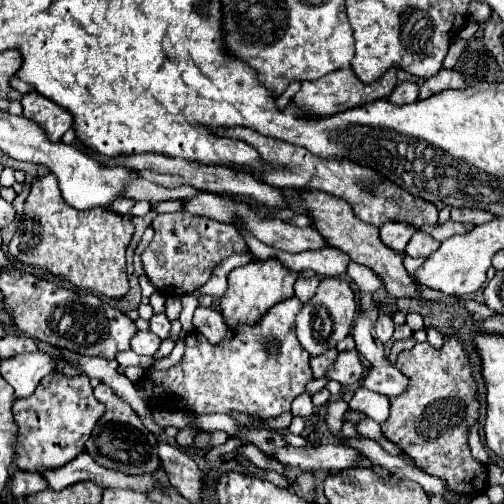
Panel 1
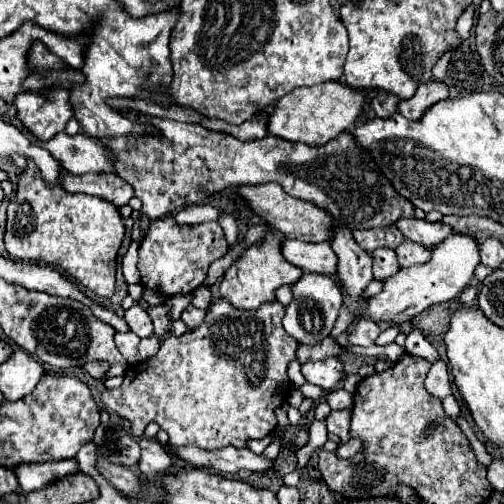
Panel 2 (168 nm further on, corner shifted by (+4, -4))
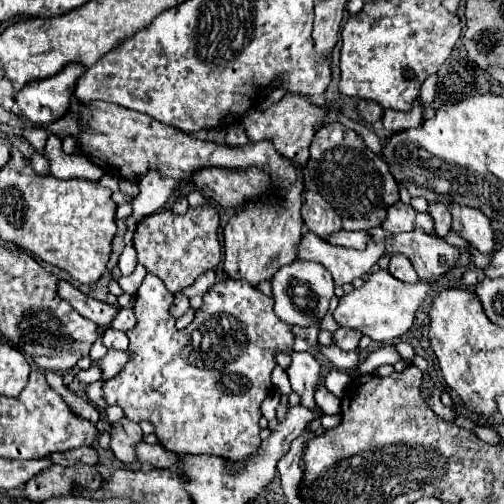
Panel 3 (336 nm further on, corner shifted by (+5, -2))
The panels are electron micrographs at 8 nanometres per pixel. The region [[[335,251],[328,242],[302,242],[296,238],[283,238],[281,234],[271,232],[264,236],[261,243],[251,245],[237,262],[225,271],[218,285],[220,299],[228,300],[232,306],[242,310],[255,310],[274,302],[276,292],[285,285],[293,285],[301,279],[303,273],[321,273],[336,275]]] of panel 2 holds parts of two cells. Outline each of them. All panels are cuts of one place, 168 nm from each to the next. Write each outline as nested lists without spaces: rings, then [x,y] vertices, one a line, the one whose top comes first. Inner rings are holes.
[[[271,232],[264,236],[261,243],[251,245],[243,255],[240,255],[237,262],[231,264],[225,271],[218,285],[218,295],[220,299],[228,300],[232,306],[242,310],[255,310],[267,304],[274,302],[276,292],[285,285],[293,285],[303,276],[302,270],[289,264],[280,254],[282,247],[281,234]]]
[[[283,238],[280,254],[289,264],[297,266],[303,273],[321,273],[335,276],[335,251],[328,242],[302,242],[296,238]]]

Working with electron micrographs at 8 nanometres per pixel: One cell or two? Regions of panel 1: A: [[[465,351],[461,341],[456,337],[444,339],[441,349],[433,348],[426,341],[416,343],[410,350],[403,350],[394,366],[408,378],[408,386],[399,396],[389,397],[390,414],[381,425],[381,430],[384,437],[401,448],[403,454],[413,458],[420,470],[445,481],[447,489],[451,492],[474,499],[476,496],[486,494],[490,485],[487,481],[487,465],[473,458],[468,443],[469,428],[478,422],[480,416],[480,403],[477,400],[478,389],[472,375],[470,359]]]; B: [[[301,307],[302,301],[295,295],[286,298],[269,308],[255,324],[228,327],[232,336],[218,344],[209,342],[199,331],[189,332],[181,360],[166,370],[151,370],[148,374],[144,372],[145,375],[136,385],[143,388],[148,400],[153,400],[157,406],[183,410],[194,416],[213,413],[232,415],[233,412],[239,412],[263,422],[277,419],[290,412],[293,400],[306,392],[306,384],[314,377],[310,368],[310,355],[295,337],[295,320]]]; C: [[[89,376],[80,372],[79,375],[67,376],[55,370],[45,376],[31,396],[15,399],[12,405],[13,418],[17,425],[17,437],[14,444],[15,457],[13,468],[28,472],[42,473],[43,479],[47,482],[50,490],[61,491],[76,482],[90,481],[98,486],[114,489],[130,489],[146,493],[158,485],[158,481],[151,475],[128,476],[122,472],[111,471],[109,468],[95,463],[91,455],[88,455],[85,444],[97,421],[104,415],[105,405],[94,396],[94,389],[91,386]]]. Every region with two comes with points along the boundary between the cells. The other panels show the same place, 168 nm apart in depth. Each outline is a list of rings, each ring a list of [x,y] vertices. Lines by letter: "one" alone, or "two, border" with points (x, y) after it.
A: one
B: one
C: two, border (84, 451), (81, 451), (64, 464), (46, 469), (42, 473)

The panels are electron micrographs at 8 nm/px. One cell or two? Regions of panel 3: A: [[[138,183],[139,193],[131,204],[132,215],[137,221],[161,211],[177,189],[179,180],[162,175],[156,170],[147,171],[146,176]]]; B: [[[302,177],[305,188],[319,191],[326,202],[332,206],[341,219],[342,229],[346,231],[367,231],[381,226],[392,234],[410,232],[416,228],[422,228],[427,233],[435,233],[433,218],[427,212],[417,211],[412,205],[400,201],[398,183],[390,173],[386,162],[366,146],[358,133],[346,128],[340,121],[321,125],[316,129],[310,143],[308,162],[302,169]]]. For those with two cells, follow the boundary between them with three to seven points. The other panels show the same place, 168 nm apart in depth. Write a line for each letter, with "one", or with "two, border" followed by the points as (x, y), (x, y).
A: one
B: two, border (399, 201), (392, 203), (385, 209), (385, 217), (381, 221), (381, 225)

